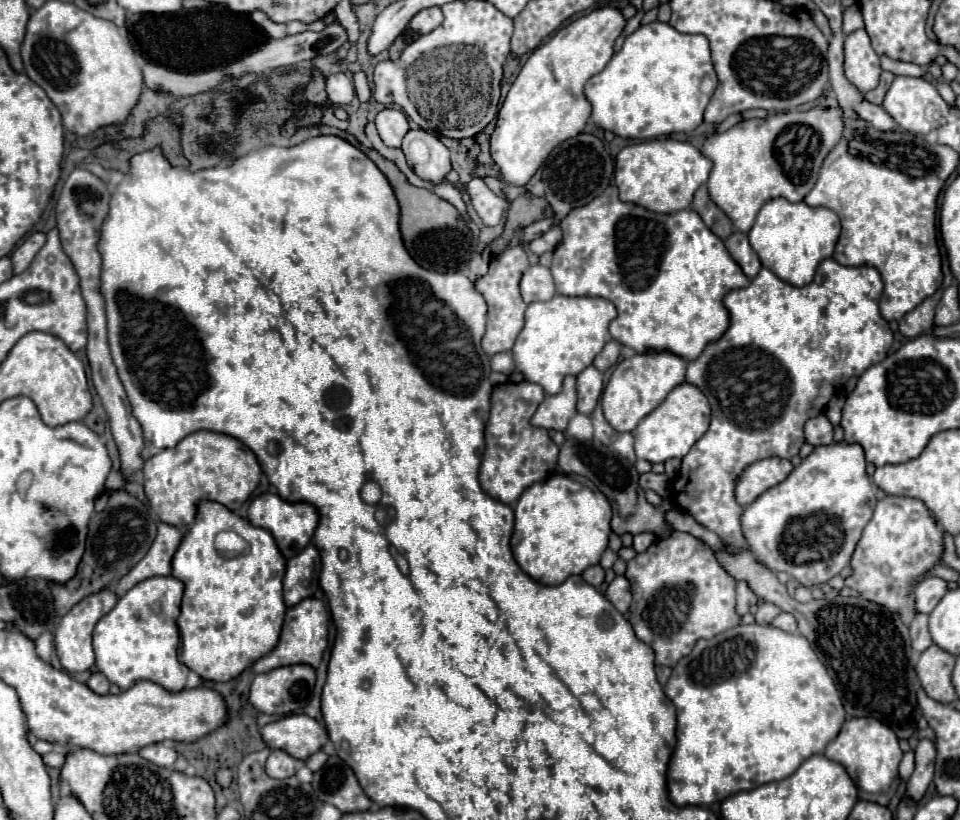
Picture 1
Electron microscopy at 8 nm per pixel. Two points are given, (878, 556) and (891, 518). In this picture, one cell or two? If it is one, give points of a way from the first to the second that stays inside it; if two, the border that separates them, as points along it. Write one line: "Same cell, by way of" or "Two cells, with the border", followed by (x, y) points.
Same cell, by way of (880, 537)

